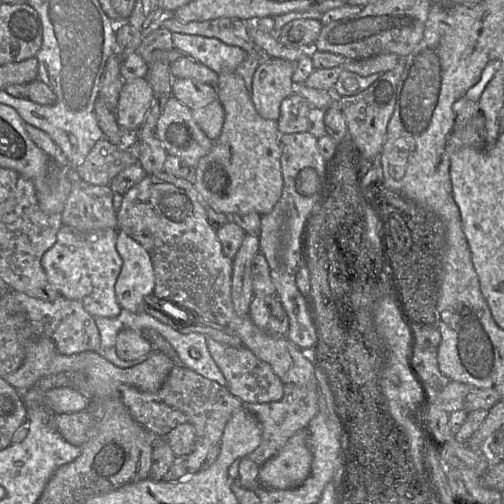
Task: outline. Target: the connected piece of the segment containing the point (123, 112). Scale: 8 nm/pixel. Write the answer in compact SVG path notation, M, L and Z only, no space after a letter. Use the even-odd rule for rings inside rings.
M145 78L124 81L119 93L116 117L127 133L136 133L151 107L153 90Z

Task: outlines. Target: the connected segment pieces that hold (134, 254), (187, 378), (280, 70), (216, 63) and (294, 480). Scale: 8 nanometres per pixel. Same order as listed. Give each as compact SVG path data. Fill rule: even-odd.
M117 230L116 249L122 259L122 268L115 284L115 295L122 309L131 312L145 312L143 299L152 295L155 288L155 275L149 253L137 241L122 230Z
M174 366L157 393L165 404L182 411L195 430L193 450L187 455L176 456L162 479L172 483L185 479L203 468L209 449L219 445L227 421L236 409L243 406L243 402L232 395L226 386L221 386L185 366Z
M277 58L258 65L253 76L250 98L261 117L268 120L278 120L282 101L295 93L295 86L292 81L294 65L294 63Z
M172 33L175 49L203 64L217 74L236 72L247 53L239 47L229 46L216 38Z
M296 432L285 445L259 469L259 483L265 488L291 489L309 476L312 453L307 445L308 432Z

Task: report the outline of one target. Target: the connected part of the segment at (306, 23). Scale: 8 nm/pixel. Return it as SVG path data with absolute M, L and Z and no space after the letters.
M295 19L285 24L276 41L287 48L311 48L318 39L322 24L315 19Z

